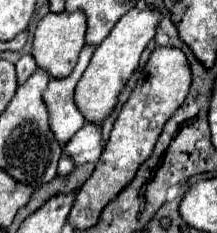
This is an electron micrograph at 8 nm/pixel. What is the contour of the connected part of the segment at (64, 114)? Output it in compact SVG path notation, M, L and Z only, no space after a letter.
M84 48L80 52L78 64L72 70L72 74L62 80L52 78L48 82L48 88L42 94L48 114L50 114L50 130L54 132L54 138L58 140L60 146L64 146L84 126L82 112L74 104L74 88L82 76L82 72L88 66L92 52L94 52L94 48Z

